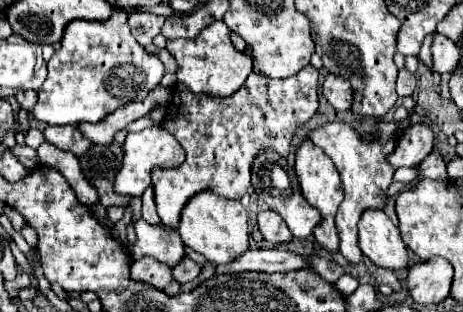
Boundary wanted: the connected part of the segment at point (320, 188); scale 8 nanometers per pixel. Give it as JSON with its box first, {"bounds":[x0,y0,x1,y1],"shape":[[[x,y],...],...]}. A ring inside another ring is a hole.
{"bounds":[294,138,344,252],"shape":[[[304,138],[304,140],[298,144],[298,148],[296,148],[294,172],[296,172],[296,176],[298,176],[298,182],[300,182],[300,188],[302,188],[304,198],[308,200],[308,204],[312,204],[314,208],[318,208],[320,214],[322,214],[322,224],[314,230],[314,238],[316,238],[318,244],[324,246],[326,250],[336,252],[338,246],[340,246],[340,236],[338,236],[338,230],[336,230],[336,224],[334,224],[334,216],[336,216],[336,210],[338,210],[338,206],[340,206],[344,194],[342,194],[340,176],[336,174],[336,168],[332,166],[332,160],[330,160],[310,138]]]}

